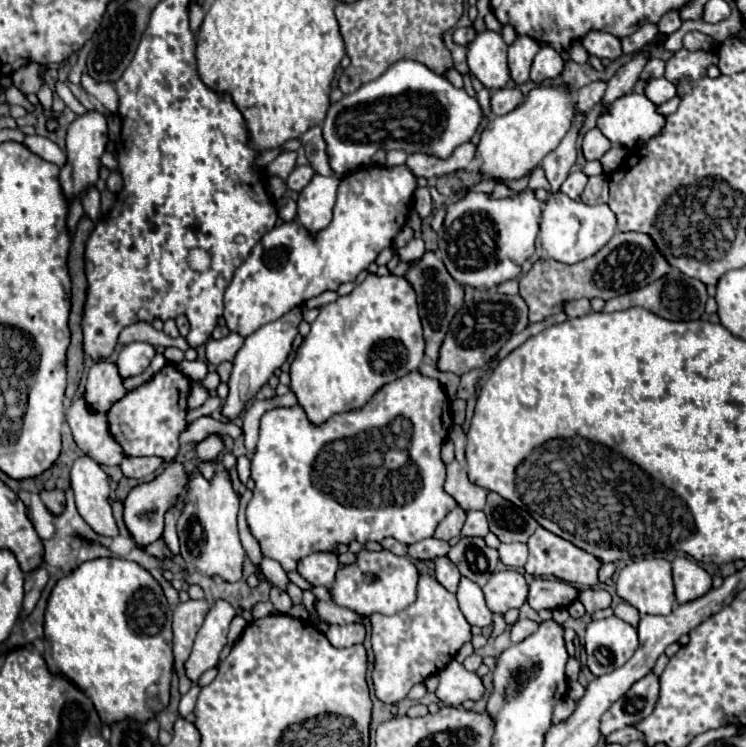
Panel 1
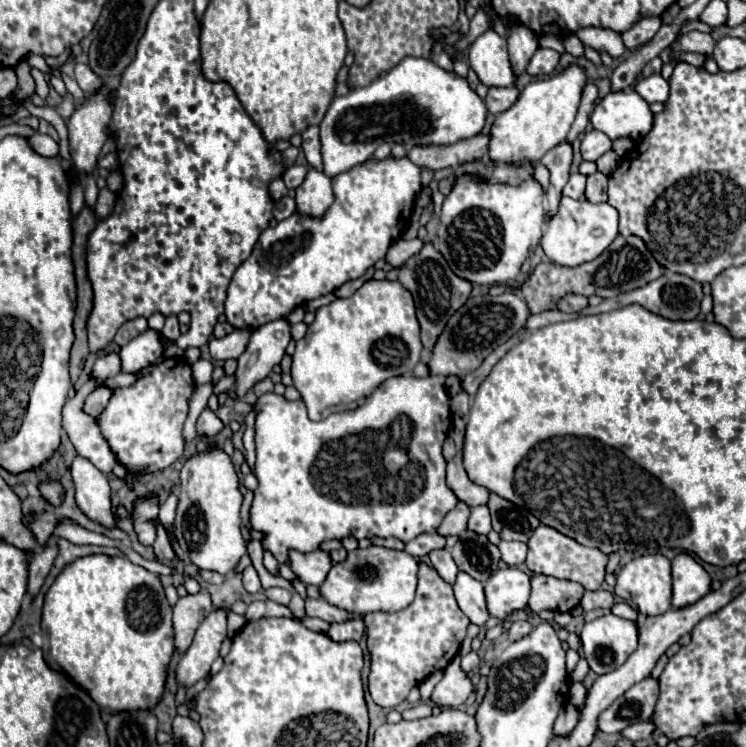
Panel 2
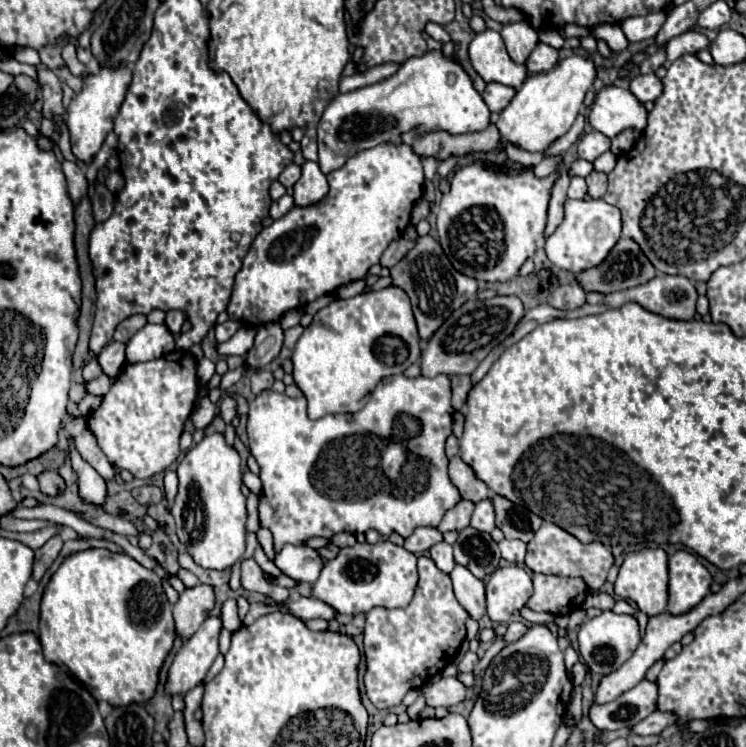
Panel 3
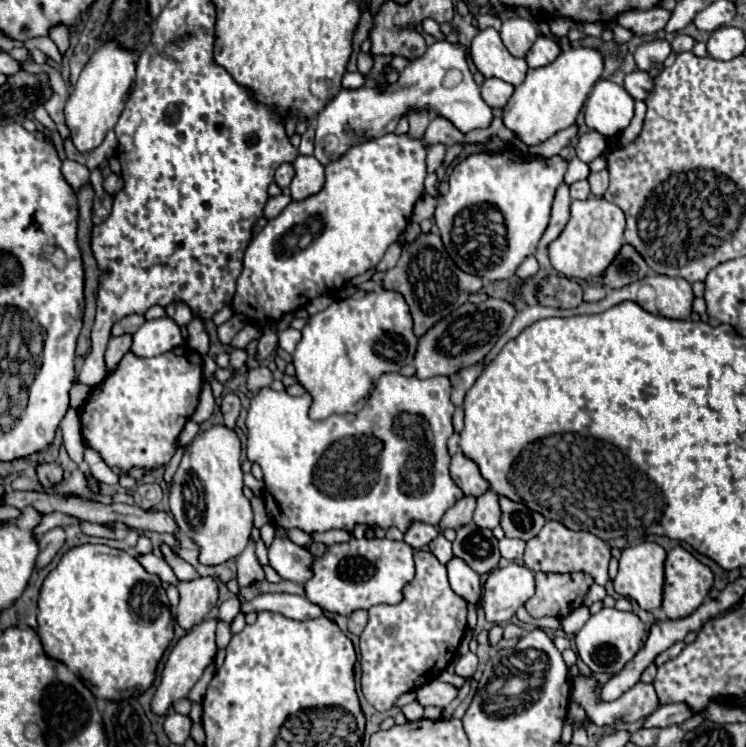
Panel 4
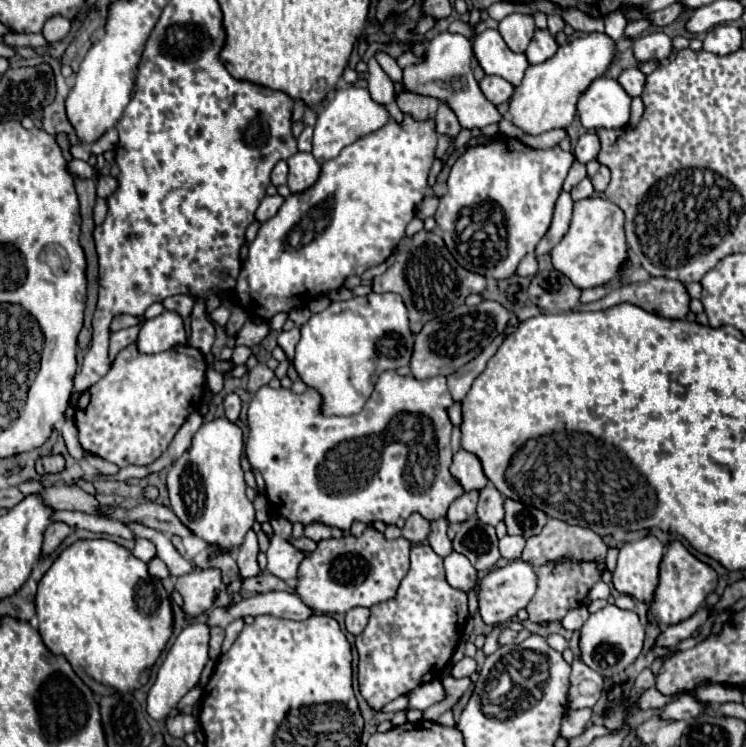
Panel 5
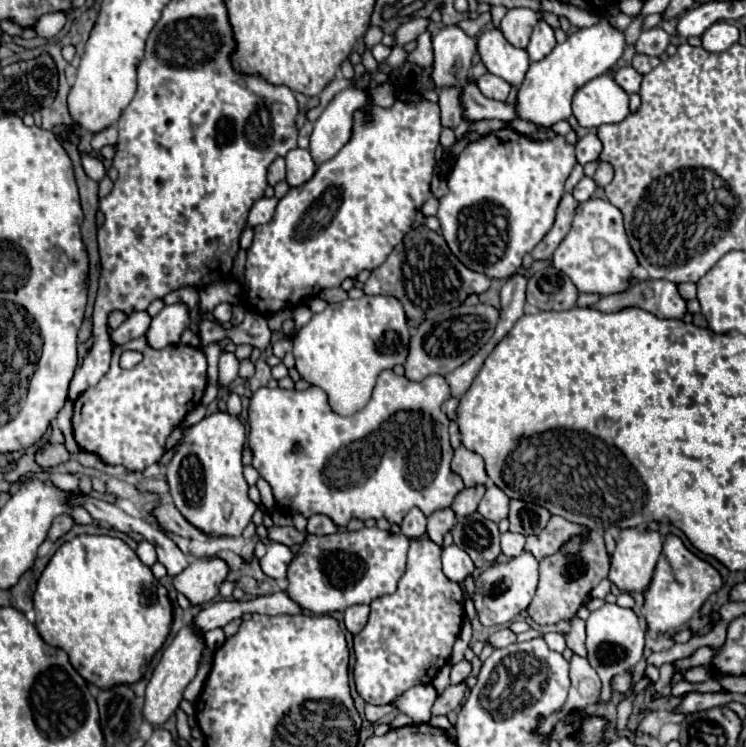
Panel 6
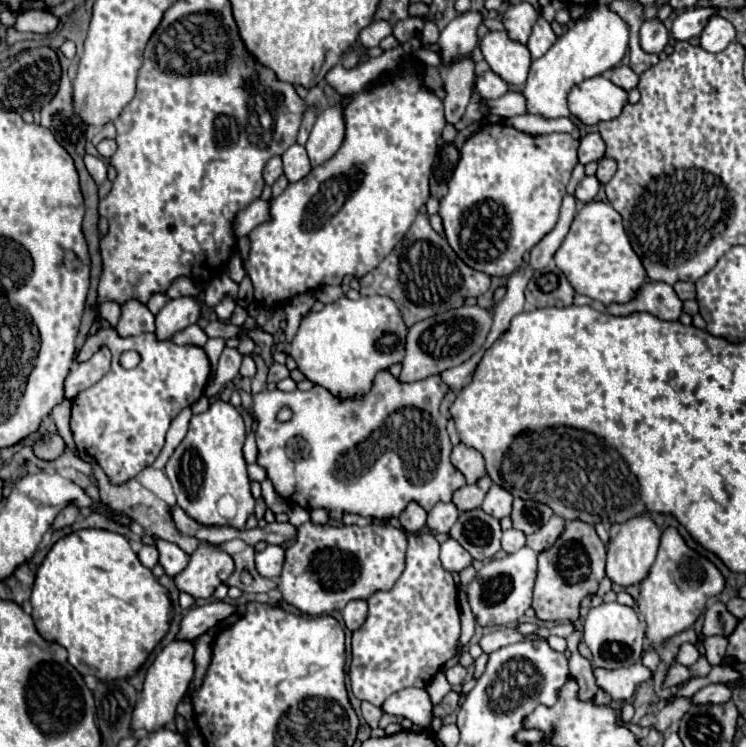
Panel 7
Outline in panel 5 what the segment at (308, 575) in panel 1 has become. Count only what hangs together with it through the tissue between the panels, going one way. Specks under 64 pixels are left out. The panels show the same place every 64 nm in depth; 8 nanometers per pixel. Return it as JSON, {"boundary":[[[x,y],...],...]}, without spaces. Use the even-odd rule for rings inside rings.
{"boundary":[[[272,516],[270,524],[274,528],[274,536],[266,550],[266,556],[268,556],[266,570],[284,582],[292,582],[296,578],[296,564],[300,564],[304,554],[296,550],[292,544],[288,544],[286,540],[288,534],[292,532],[290,520],[282,516]]]}

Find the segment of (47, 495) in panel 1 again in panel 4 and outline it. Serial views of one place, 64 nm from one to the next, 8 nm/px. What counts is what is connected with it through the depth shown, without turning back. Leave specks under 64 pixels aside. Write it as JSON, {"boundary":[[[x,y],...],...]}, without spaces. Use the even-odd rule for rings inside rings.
{"boundary":[[[56,462],[38,464],[36,472],[38,472],[38,480],[42,482],[44,488],[52,488],[56,482],[62,480],[62,468],[60,468],[60,464],[56,464]]]}

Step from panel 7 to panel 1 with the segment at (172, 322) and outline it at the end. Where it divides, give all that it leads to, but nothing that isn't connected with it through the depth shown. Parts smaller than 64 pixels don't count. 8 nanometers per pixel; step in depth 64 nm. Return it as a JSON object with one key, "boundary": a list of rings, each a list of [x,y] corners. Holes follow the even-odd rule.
{"boundary":[[[130,342],[126,344],[118,354],[118,370],[122,378],[142,374],[144,368],[148,368],[150,360],[156,356],[156,348],[148,342]]]}

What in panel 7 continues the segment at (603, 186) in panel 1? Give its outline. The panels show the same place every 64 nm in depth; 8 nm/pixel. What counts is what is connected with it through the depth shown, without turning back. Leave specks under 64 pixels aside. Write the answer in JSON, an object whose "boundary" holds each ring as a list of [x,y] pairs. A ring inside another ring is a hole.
{"boundary":[[[602,158],[602,160],[598,162],[596,178],[598,178],[602,184],[606,184],[606,182],[614,176],[614,172],[616,172],[616,160],[612,160],[612,158]]]}

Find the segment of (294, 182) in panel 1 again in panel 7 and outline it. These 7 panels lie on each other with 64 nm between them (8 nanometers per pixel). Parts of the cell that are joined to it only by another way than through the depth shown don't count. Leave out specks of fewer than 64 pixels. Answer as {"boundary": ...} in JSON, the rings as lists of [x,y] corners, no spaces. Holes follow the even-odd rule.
{"boundary":[[[274,156],[264,166],[264,182],[268,186],[272,186],[278,180],[280,174],[282,174],[282,160],[280,160],[280,156]]]}

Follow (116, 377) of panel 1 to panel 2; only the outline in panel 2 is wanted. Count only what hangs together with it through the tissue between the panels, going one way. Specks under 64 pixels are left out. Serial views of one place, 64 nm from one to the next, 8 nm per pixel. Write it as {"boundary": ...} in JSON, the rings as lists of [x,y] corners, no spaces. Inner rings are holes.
{"boundary":[[[104,352],[98,356],[94,368],[92,368],[92,376],[98,380],[106,380],[112,378],[116,374],[120,374],[120,354],[118,352]],[[100,386],[100,388],[96,388],[96,390],[84,400],[82,410],[84,410],[88,416],[98,416],[98,414],[106,408],[110,396],[112,396],[112,392],[110,392],[106,386]]]}

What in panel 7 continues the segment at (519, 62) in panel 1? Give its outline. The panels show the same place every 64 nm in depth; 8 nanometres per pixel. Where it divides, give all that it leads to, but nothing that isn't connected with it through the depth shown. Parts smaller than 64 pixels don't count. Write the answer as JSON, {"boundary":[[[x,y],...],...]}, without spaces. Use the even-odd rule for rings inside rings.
{"boundary":[[[522,2],[510,6],[502,22],[506,26],[506,32],[512,36],[512,40],[520,40],[522,44],[526,44],[532,32],[532,24],[538,20],[538,16],[540,12],[530,2]]]}

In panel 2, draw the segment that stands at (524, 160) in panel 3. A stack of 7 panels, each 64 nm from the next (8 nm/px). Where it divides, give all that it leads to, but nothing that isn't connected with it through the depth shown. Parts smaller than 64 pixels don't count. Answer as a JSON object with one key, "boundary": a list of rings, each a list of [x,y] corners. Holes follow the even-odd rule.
{"boundary":[[[562,142],[550,152],[546,152],[540,162],[550,170],[550,188],[546,190],[546,216],[554,216],[560,206],[562,190],[568,182],[568,172],[570,172],[570,162],[572,162],[572,146]]]}

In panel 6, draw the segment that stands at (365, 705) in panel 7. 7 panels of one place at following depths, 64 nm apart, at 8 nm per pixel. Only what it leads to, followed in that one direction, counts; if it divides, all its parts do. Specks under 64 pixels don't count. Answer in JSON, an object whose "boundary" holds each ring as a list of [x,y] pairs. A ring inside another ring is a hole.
{"boundary":[[[366,704],[366,718],[370,720],[370,722],[378,722],[382,716],[386,716],[386,714],[390,714],[390,712],[394,712],[394,708],[390,706],[390,704],[386,704],[386,706],[374,706],[374,704]]]}

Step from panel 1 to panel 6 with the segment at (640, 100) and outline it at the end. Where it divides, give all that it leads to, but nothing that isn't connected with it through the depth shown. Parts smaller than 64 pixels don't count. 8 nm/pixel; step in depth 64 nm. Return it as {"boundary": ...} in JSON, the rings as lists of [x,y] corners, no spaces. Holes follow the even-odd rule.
{"boundary":[[[610,74],[592,78],[578,88],[572,98],[572,114],[584,128],[616,124],[624,120],[628,112],[628,94],[614,82]]]}

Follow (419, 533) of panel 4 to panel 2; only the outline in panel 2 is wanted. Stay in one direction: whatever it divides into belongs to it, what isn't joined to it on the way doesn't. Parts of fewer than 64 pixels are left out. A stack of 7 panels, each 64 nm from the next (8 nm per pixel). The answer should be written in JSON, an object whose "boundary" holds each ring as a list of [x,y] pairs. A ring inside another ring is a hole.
{"boundary":[[[422,532],[414,540],[406,542],[406,552],[412,556],[426,556],[428,552],[432,552],[436,548],[444,548],[444,546],[446,546],[446,540],[438,532],[432,532],[432,534]]]}

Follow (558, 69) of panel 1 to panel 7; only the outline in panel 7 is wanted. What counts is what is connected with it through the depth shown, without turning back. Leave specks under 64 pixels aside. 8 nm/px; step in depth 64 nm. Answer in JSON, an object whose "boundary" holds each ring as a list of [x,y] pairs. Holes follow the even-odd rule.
{"boundary":[[[540,16],[538,20],[536,20],[536,24],[534,24],[534,28],[532,28],[532,34],[530,34],[530,38],[528,38],[528,50],[530,50],[530,54],[532,54],[532,58],[536,60],[536,58],[540,58],[540,56],[544,56],[544,52],[548,52],[548,48],[552,46],[556,42],[556,34],[554,34],[554,30],[550,28],[550,24]]]}

